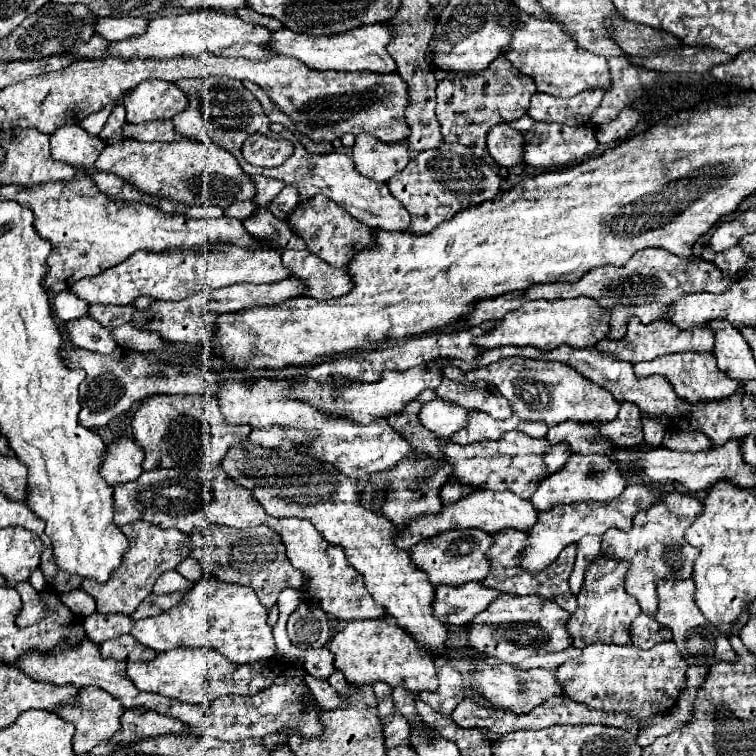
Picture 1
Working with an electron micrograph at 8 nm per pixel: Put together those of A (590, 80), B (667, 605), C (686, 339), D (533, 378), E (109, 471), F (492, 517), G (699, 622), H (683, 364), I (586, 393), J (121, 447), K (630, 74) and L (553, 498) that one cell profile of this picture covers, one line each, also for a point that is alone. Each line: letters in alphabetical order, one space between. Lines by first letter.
A
B G
C
D I
E J
F
H
K
L

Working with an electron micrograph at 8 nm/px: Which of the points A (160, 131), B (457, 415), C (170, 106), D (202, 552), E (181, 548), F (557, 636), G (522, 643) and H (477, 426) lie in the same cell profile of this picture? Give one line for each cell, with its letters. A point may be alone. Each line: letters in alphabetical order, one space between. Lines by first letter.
A
B
C
D
E
F G
H

